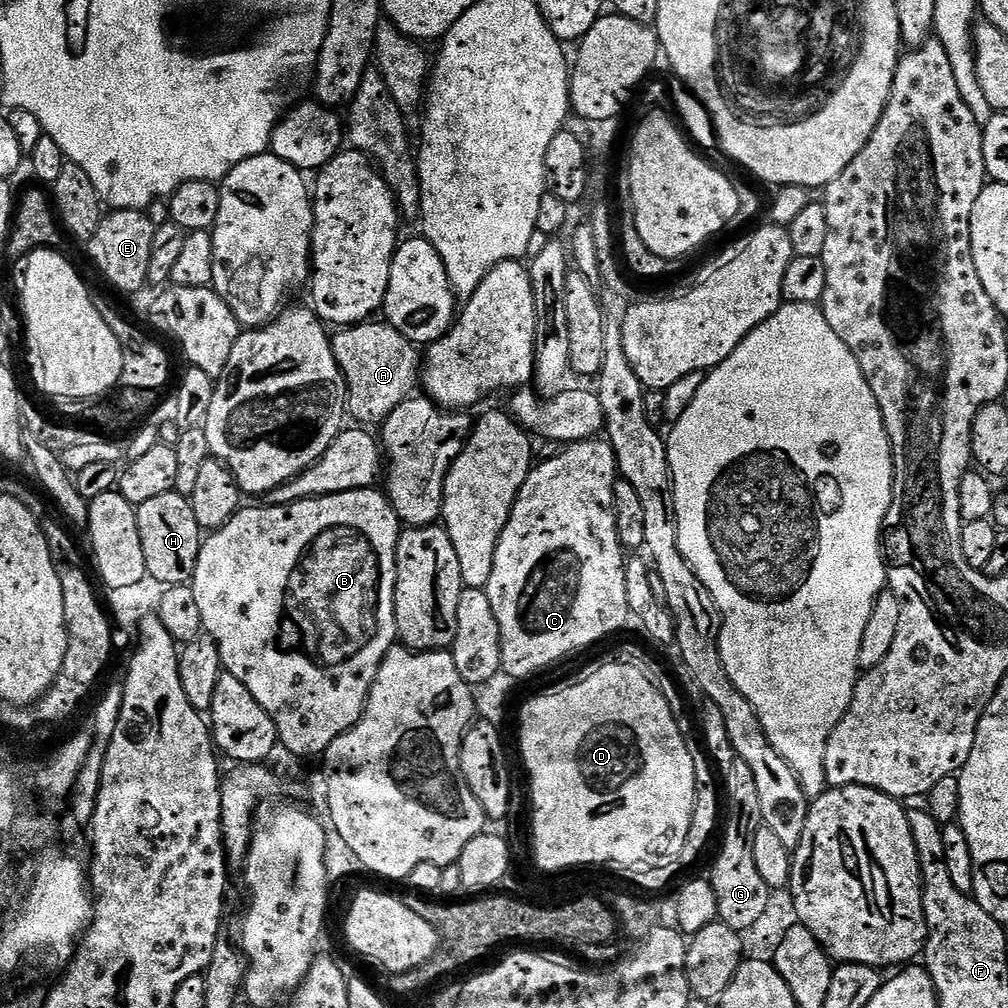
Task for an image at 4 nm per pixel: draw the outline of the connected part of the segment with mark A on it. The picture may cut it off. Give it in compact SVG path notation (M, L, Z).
M387 322L376 323L344 326L337 331L340 332L337 336L331 337L332 353L344 376L346 412L360 426L383 425L386 417L413 395L412 387L415 384L417 387L422 372L422 356L417 345L398 334Z

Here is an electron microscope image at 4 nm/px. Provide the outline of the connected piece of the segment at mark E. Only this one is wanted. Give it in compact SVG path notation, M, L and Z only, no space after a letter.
M112 210L101 219L94 238L86 248L96 268L120 292L136 292L148 284L150 242L154 242L156 228L140 210Z

